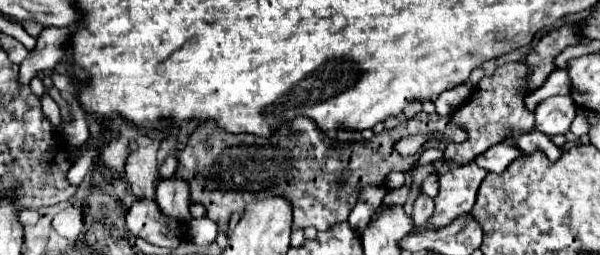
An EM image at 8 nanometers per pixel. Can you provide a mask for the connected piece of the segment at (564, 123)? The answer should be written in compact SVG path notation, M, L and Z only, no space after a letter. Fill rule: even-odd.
M552 96L542 100L538 106L538 124L536 128L548 136L566 134L578 112L578 106L570 96Z

